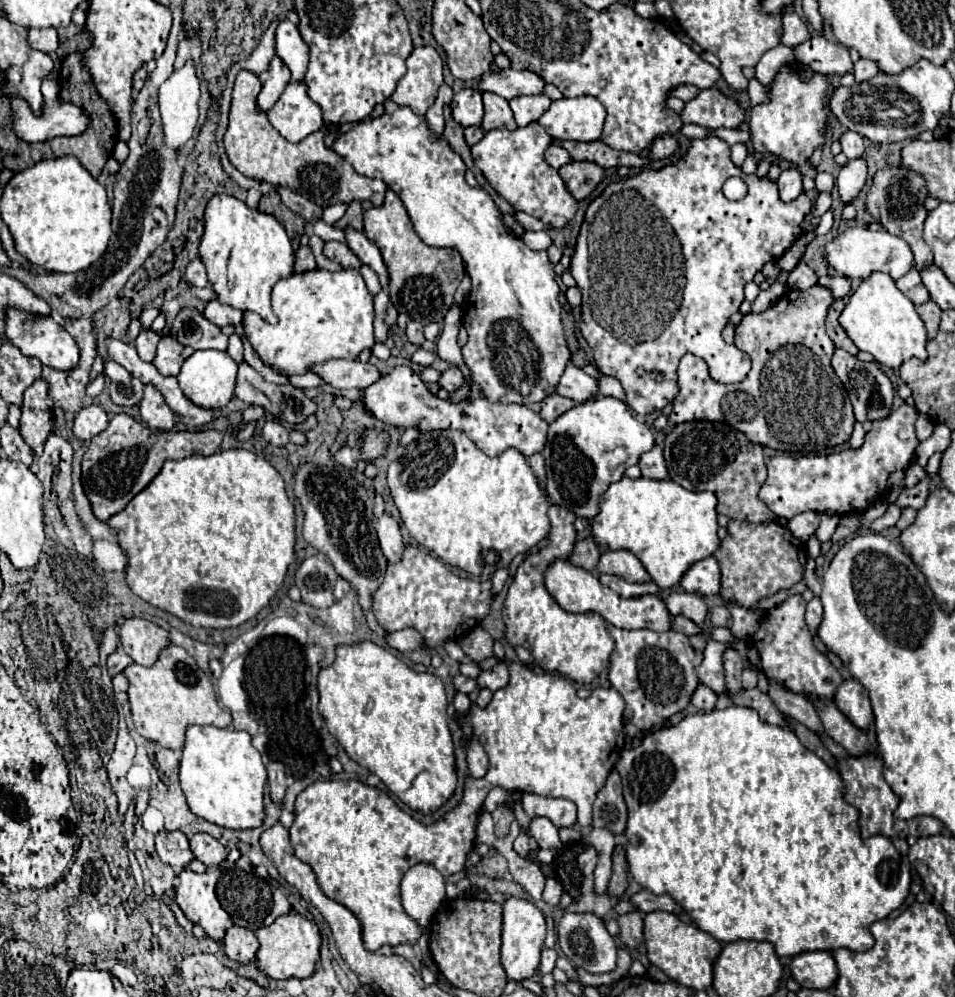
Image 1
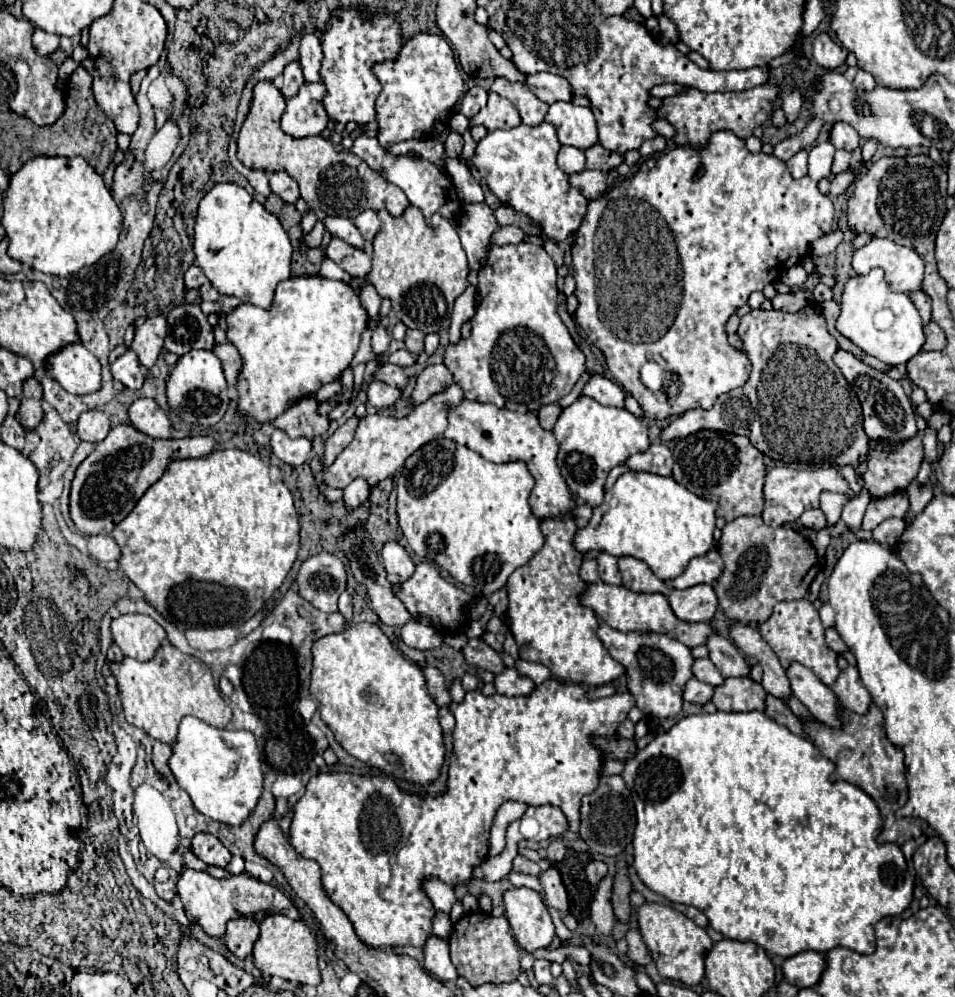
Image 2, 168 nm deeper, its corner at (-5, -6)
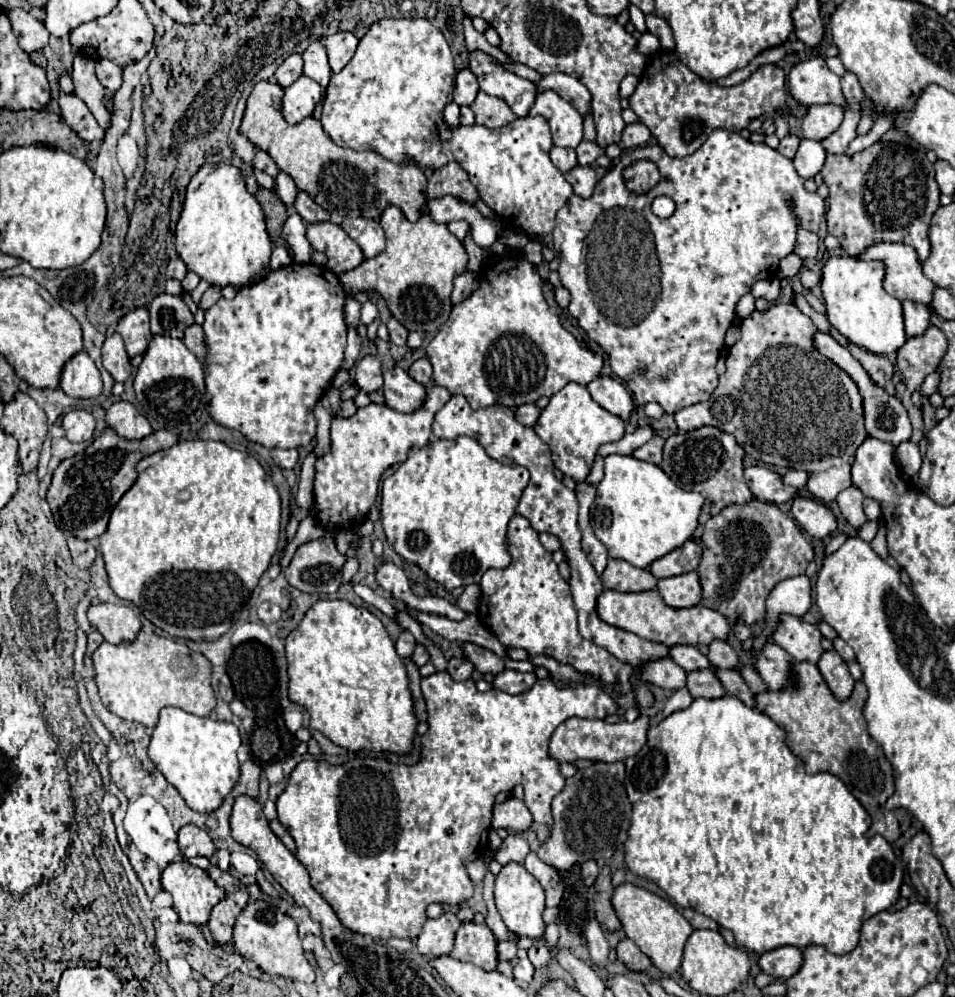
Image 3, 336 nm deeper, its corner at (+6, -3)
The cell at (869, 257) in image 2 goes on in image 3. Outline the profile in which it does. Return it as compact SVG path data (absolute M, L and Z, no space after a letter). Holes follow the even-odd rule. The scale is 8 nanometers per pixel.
M874 243L856 255L858 261L880 261L886 269L884 289L896 299L928 305L932 301L934 283L922 273L916 251L904 243Z

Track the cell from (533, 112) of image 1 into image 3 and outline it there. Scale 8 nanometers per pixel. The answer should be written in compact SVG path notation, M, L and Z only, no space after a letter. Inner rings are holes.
M482 51L470 53L470 71L476 75L484 93L504 99L516 117L528 117L532 101L536 101L536 85L532 81L508 73L494 57Z

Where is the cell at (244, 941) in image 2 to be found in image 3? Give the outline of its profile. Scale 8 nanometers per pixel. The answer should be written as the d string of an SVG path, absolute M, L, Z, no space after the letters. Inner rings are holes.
M210 867L208 875L220 887L224 887L228 891L228 897L212 909L212 915L208 921L210 933L218 945L232 945L232 929L236 923L236 917L242 913L244 905L248 903L248 889L244 885L240 885L230 873L226 873L218 867Z

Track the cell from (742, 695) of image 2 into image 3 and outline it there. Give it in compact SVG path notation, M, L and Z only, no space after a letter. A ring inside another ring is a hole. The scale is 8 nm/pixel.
M712 667L704 671L692 671L688 673L688 691L694 699L720 699L726 695L726 689L722 687L720 679L716 677L716 671Z

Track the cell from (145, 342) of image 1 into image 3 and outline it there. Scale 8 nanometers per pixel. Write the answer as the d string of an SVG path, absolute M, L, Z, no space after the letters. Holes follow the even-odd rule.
M148 309L130 311L126 317L122 317L118 321L116 331L122 335L126 353L130 357L136 357L136 355L144 353L144 349L148 349L148 345L152 341L150 323L148 323Z

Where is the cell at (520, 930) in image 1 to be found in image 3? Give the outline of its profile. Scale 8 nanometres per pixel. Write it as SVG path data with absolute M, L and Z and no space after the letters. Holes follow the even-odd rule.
M508 863L502 867L502 871L496 877L496 907L502 915L502 921L506 927L516 933L518 937L542 937L544 935L544 921L542 921L542 911L544 911L544 889L540 883L518 863Z

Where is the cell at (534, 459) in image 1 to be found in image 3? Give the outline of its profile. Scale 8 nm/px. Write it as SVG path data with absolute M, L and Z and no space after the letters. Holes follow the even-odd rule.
M512 519L508 525L508 549L512 563L506 569L490 569L484 573L480 587L482 599L478 605L480 621L508 649L524 649L530 655L546 655L558 663L572 665L582 675L594 675L606 685L628 681L634 671L628 663L612 657L604 647L586 641L578 633L576 605L566 579L562 579L552 553L540 545L538 533L526 519Z

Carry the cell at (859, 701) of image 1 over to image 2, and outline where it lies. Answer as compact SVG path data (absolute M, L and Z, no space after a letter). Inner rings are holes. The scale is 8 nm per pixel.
M847 666L845 670L841 670L841 674L833 682L831 690L835 692L835 696L841 700L841 704L849 712L863 714L871 706L871 694L863 686L863 682L861 682L859 672L857 672L855 666Z

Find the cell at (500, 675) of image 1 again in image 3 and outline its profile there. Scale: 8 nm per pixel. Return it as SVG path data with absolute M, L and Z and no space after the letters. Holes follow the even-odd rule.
M502 671L494 677L492 685L504 693L510 693L510 695L518 695L526 689L530 689L536 681L536 675L534 673L520 673L520 671Z

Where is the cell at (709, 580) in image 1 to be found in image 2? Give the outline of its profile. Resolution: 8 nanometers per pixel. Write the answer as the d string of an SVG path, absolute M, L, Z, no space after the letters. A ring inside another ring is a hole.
M711 548L707 554L693 558L687 568L671 580L673 588L691 588L695 584L715 584L719 578L719 572L723 572L723 560L719 556L717 548Z

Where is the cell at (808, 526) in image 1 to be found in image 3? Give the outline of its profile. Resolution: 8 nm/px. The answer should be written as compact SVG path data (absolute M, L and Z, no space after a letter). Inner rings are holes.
M812 497L794 499L792 515L794 515L796 523L816 539L824 539L826 535L830 535L836 529L836 519L834 519L832 511L824 503L816 501Z

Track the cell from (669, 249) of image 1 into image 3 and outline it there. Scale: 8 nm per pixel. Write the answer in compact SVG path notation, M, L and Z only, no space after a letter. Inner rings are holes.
M716 129L716 133L710 133L710 137L706 139L706 143L696 153L692 153L688 157L670 157L670 155L664 153L664 149L660 149L660 145L638 147L638 149L630 151L628 155L622 155L622 159L618 161L618 165L614 165L598 181L592 197L582 199L578 195L572 195L568 199L566 207L560 209L558 215L556 215L558 223L572 225L572 227L580 229L586 235L586 247L582 251L580 265L570 265L570 263L562 261L560 267L558 267L562 285L572 295L572 301L568 305L568 311L578 321L578 325L588 333L588 337L592 341L596 341L604 349L604 353L608 355L610 369L624 381L626 389L634 395L636 405L642 407L642 405L654 401L654 403L658 403L664 409L664 413L674 413L674 411L680 411L680 409L684 409L688 405L696 405L696 403L708 401L708 397L712 395L712 391L718 385L718 373L716 373L714 367L716 367L716 361L720 357L720 349L724 345L726 329L734 321L734 309L736 309L738 299L750 291L750 287L752 287L752 283L756 279L776 277L780 261L786 255L790 255L794 251L794 247L796 247L798 227L802 227L806 231L818 231L818 225L824 219L824 207L826 207L826 201L818 193L808 193L804 189L804 179L796 173L796 169L794 169L794 165L792 165L790 159L786 159L776 149L770 149L764 143L756 145L752 141L742 139L740 133L732 133L732 131L726 131L726 129ZM640 157L652 157L652 161L656 161L656 165L660 165L660 175L662 175L660 185L656 185L656 189L650 189L648 193L642 193L642 195L628 193L628 189L624 189L624 169L628 165L632 165L632 161L640 161ZM658 195L666 195L666 197L670 197L676 203L676 211L674 211L672 217L660 219L660 217L656 217L652 213L652 201ZM638 365L646 365L646 375L644 377L640 377L636 373L636 367Z

